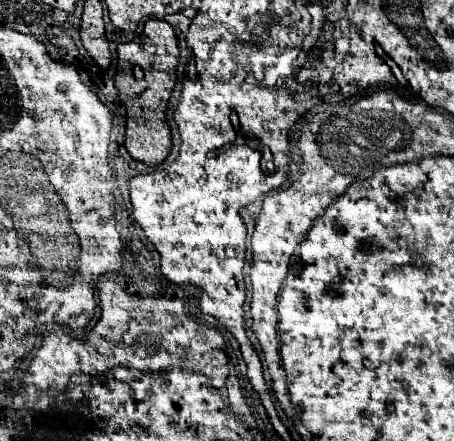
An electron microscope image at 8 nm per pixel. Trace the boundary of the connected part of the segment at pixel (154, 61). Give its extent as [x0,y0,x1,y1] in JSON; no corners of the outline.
[114,20,180,166]

